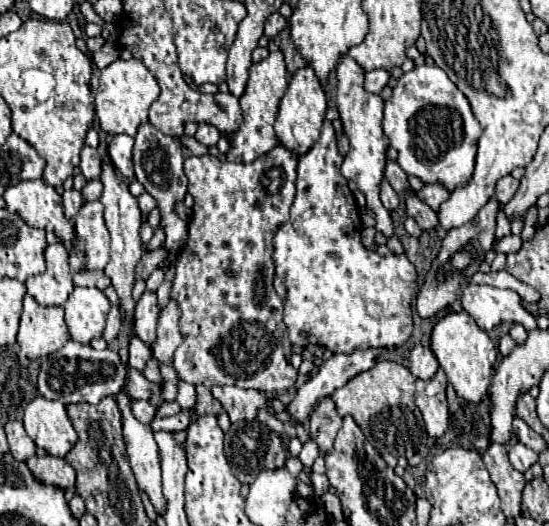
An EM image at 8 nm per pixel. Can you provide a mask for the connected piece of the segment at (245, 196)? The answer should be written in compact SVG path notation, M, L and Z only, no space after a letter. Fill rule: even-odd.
M276 147L270 153L258 157L252 163L232 163L232 161L220 161L218 157L212 155L202 155L202 157L188 157L184 161L184 171L188 177L188 193L194 197L194 207L192 207L192 219L188 223L188 241L184 245L184 249L178 253L176 259L176 273L172 279L172 291L170 297L178 303L180 307L180 331L184 335L182 345L176 349L174 359L172 359L172 367L176 369L178 379L190 383L190 385L204 385L204 387L212 387L212 385L236 385L236 387L244 387L244 389L256 389L262 391L266 395L278 395L284 393L286 389L290 389L296 383L298 373L294 371L294 367L290 365L290 355L292 355L292 343L288 339L288 331L286 325L282 321L282 301L276 295L272 281L274 281L274 247L272 247L272 233L276 231L278 225L282 225L288 219L290 213L290 205L294 201L296 195L296 157L286 149L286 147Z

